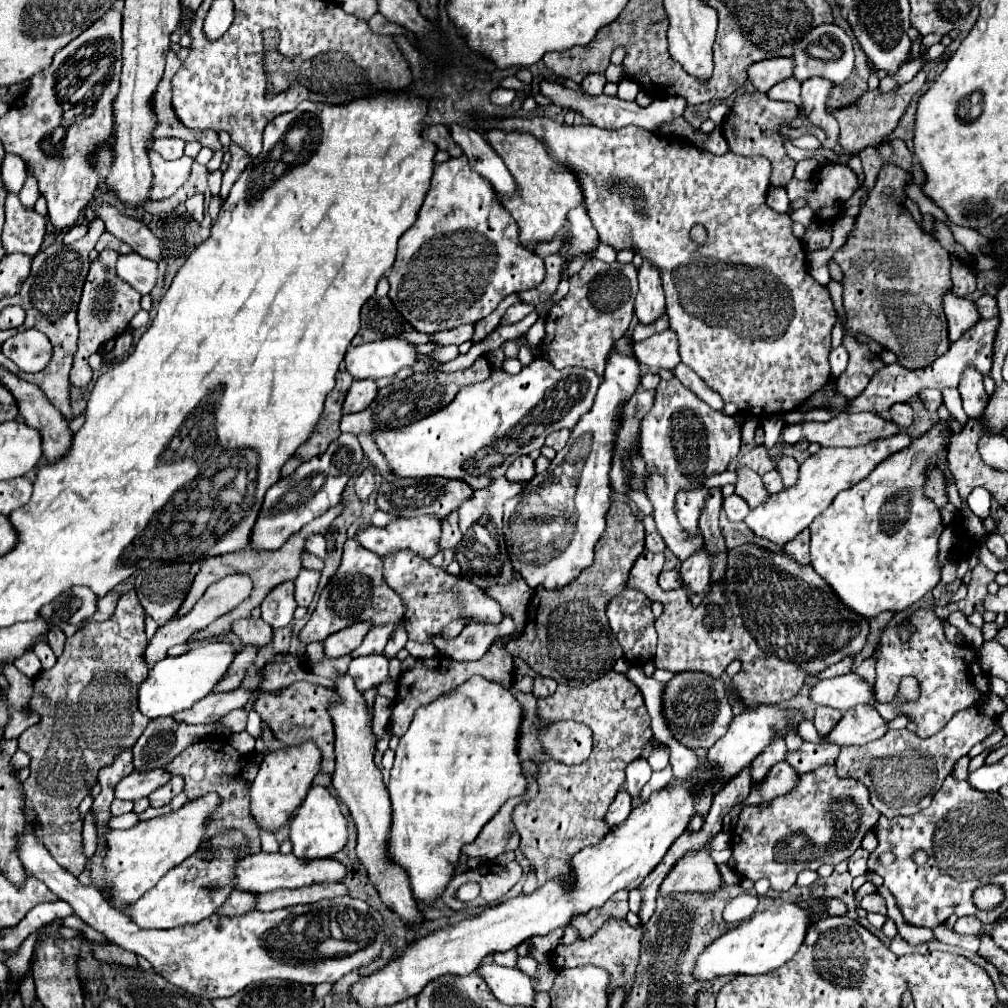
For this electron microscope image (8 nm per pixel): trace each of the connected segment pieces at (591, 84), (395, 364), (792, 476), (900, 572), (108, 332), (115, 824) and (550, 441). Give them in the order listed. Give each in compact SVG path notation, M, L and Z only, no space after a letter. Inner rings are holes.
M588 74L582 82L582 90L590 96L600 96L604 84L606 84L606 78L602 74Z
M386 338L362 346L350 346L344 362L354 378L392 378L398 370L418 362L418 350L406 340Z
M788 456L776 458L776 468L782 474L784 486L794 486L794 482L798 482L798 470L800 470L800 466L798 466L798 462L794 458L788 458Z
M940 420L926 434L914 438L906 450L882 460L862 482L840 492L834 502L810 524L810 564L822 578L828 580L838 598L864 618L874 618L884 610L906 610L940 582L940 570L936 564L938 538L946 524L942 522L938 506L926 496L924 484L928 480L926 472L940 468L940 456L946 454L950 436L952 430L948 428L948 422Z
M102 250L100 256L90 264L88 278L84 282L84 292L78 304L78 326L80 326L80 340L78 340L78 350L74 354L74 364L70 370L70 384L76 388L88 386L92 380L92 368L88 366L88 358L98 352L108 340L120 336L126 328L132 316L140 310L140 294L128 284L118 278L114 270L114 262L118 260L116 250ZM110 304L110 306L108 306ZM112 310L112 312L106 312Z
M132 810L128 814L122 814L122 816L116 816L110 820L110 828L130 828L130 826L136 826L140 822L140 816Z
M562 428L562 430L558 430L558 432L552 432L552 434L546 438L546 446L552 446L554 450L562 450L562 448L566 446L568 438L570 438L570 432L568 432L566 428Z

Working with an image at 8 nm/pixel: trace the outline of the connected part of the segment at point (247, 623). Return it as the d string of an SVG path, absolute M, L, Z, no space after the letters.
M242 618L232 622L232 632L242 640L242 644L252 646L266 646L272 640L272 626L262 618Z

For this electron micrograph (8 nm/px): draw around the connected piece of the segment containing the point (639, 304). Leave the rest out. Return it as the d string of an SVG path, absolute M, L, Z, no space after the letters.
M644 260L642 268L638 270L638 282L640 282L640 290L636 296L636 316L642 324L650 324L664 312L660 270L652 262Z

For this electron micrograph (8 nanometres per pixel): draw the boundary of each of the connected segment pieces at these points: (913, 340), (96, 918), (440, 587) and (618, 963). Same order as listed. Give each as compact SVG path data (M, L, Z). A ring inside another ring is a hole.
M884 166L846 244L834 252L834 260L844 272L842 302L848 332L842 344L850 354L850 362L846 372L838 378L838 390L846 394L846 398L854 398L866 388L870 380L870 360L876 358L868 344L858 342L858 334L876 340L898 356L900 366L912 370L926 368L950 348L942 312L942 292L952 288L950 258L946 250L942 250L934 238L922 234L912 220L904 204L906 184L910 182L912 176L902 168Z
M24 830L22 834L18 834L16 838L16 854L22 862L22 866L26 868L26 872L38 880L42 880L54 894L58 894L60 900L66 900L72 908L74 914L88 926L92 926L94 930L102 932L110 942L118 944L124 950L134 952L136 956L146 958L148 962L152 962L154 970L158 974L162 974L168 982L172 982L174 986L184 988L190 994L214 1000L214 998L228 998L234 996L236 992L244 990L248 984L252 982L266 982L266 980L288 980L288 982L300 982L300 984L322 984L322 982L338 982L344 974L358 970L362 966L372 964L374 960L380 958L382 954L382 946L386 944L386 934L382 932L382 916L378 910L374 910L370 904L366 904L364 900L356 900L352 896L340 896L334 898L334 904L338 902L346 902L350 908L354 904L354 914L358 914L360 918L360 930L366 930L366 938L370 938L370 944L366 944L362 950L356 950L354 954L346 954L346 958L326 958L326 962L310 962L310 966L286 966L286 962L278 962L278 958L274 958L274 954L270 954L270 950L266 950L266 946L262 946L262 938L266 938L266 930L270 930L270 926L276 926L278 922L282 922L282 918L294 918L294 912L290 908L284 910L274 910L274 912L248 912L242 916L220 916L220 914L212 914L210 918L194 924L194 926L178 926L174 930L142 930L138 926L134 926L134 922L130 922L124 914L120 914L118 910L110 908L108 902L104 900L102 892L96 886L82 886L78 882L76 876L72 876L68 870L62 870L62 866L58 866L58 862L54 862L52 854L46 850L46 846L42 846L40 836L34 830Z
M412 550L386 554L386 558L382 560L386 584L404 600L408 600L408 618L404 622L404 628L408 632L408 638L414 642L432 642L432 636L442 636L444 626L458 618L466 618L466 626L474 622L500 624L504 618L498 602L490 598L482 588L466 578L448 574L444 568L430 564L426 558L418 558L418 554L414 554Z
M610 920L606 922L606 926L602 926L592 938L588 940L576 940L568 946L558 946L552 954L552 966L554 968L574 968L574 966L584 966L584 964L592 964L592 966L600 966L606 972L610 972L612 976L612 988L610 994L614 992L614 988L618 986L626 986L626 992L632 986L632 978L636 972L636 964L638 964L638 948L640 948L640 940L642 940L642 928L632 928L628 926L626 920Z

